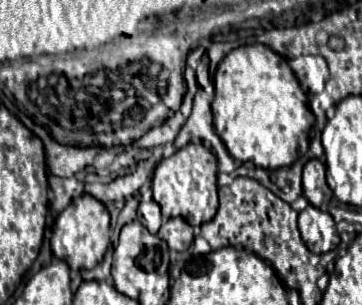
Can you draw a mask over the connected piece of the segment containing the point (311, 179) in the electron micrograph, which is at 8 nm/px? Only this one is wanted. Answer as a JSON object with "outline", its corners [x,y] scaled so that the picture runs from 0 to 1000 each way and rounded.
{"outline":[[[859,521],[837,554],[837,646],[865,679],[887,679],[909,666],[920,626],[898,593],[898,534],[887,521]]]}

